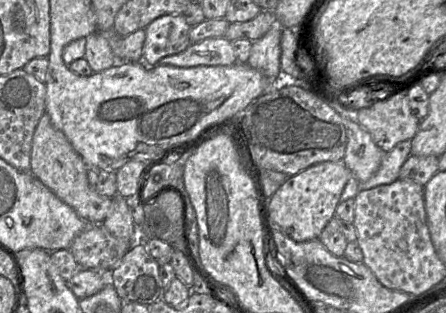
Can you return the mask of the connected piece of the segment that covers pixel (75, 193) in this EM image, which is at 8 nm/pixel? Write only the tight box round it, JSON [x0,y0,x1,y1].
[30,112,112,223]

